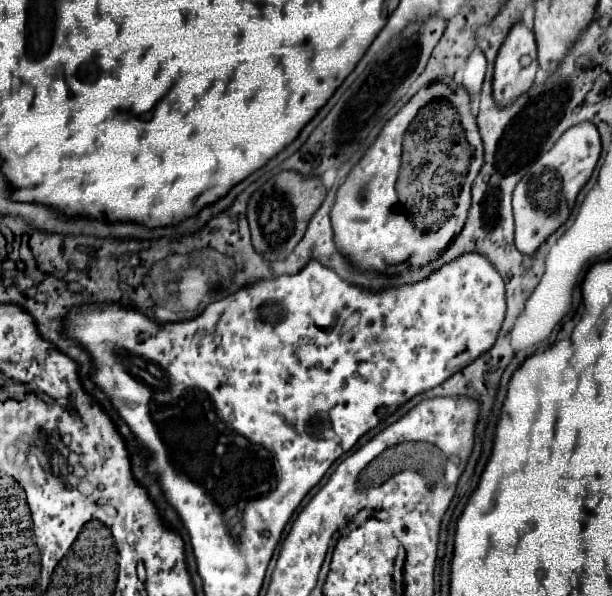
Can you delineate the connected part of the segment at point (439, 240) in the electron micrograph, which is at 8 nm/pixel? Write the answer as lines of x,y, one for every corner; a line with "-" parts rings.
440,78
428,88
422,88
390,122
386,122
376,142
368,148
364,158
348,174
346,182
338,188
334,208
330,212
336,248
340,248
340,252
344,252
344,256
348,256
352,264
356,264
356,268
364,268
364,272
392,274
392,266
398,266
398,264
410,264
410,268
426,266
436,258
440,258
440,254
462,232
466,224
466,216
470,208
470,184
474,178
466,178
452,218
438,232
428,232
428,234
418,234
414,230
414,224
406,220
406,214
398,210
398,196
394,190
400,162
402,162
402,138
410,122
420,112
420,108
424,108
426,104
438,98
442,100
452,98
450,104
456,108
458,116
474,116
468,92
462,86
458,86
454,92
452,84
454,84
452,78

